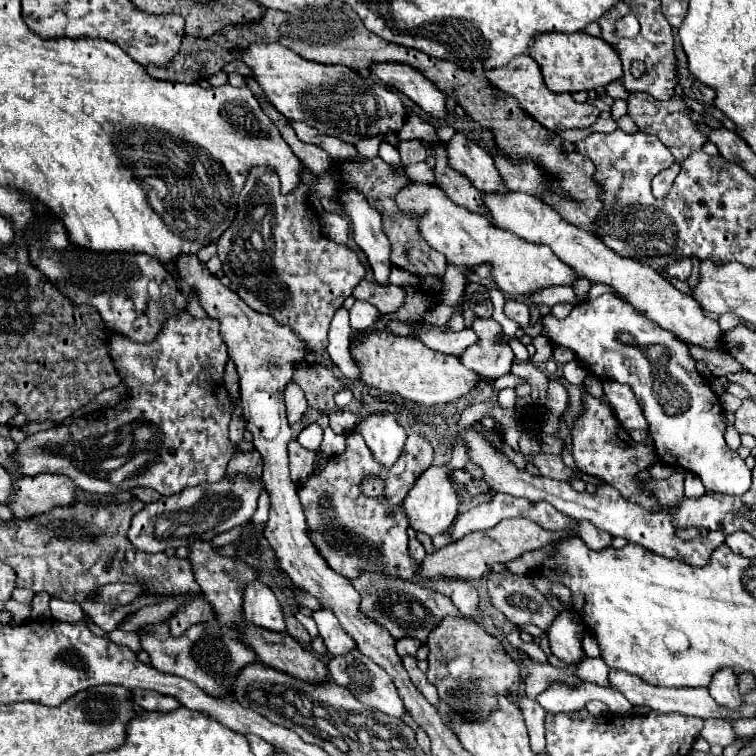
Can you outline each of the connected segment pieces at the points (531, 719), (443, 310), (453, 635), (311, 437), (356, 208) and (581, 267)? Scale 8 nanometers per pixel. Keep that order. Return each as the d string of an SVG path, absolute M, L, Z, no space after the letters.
M520 694L518 704L520 704L522 714L524 714L524 722L526 722L526 728L528 728L532 752L544 754L546 752L546 740L544 740L544 732L546 732L544 730L544 718L546 718L546 712L542 710L542 706L538 702L526 698L526 694Z
M436 304L436 308L432 310L426 310L424 316L422 316L422 322L426 324L432 324L432 326L446 326L446 322L450 320L450 306L444 306L444 304Z
M446 618L442 620L434 632L428 636L428 682L432 682L438 688L440 702L446 710L452 710L454 714L460 714L468 722L480 722L486 720L490 712L496 712L498 696L512 696L516 698L524 686L524 678L520 674L520 666L510 658L510 654L504 650L502 642L488 634L484 628L480 628L474 620L460 620L460 618Z
M310 424L306 426L300 434L298 434L298 442L300 446L304 446L306 450L318 450L320 442L322 442L322 428L318 424Z
M358 192L344 194L344 212L352 222L352 238L366 254L372 270L374 280L380 286L390 284L390 242L382 232L380 214L374 208L368 208L368 202Z
M510 192L506 196L494 196L486 194L484 204L488 212L494 218L494 226L510 230L518 234L520 238L532 242L532 244L546 244L552 248L552 252L568 264L572 270L576 270L578 276L590 280L592 284L600 282L610 288L614 288L616 294L620 294L628 304L632 304L640 314L654 320L664 330L670 330L680 340L702 346L702 348L718 348L720 346L720 326L716 320L710 320L704 316L700 304L680 290L676 290L662 274L656 270L634 262L630 258L622 258L616 252L612 252L608 246L600 244L600 240L572 224L568 224L558 212L554 212L550 206L546 206L536 196L528 196L524 192Z

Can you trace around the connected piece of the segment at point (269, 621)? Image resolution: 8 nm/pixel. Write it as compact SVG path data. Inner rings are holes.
M256 580L244 592L244 618L248 624L268 628L270 632L284 632L284 612L274 592Z

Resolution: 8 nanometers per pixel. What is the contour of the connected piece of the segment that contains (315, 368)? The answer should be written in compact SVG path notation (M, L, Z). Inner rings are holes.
M300 362L296 364L296 372L292 376L292 382L296 382L308 400L310 408L330 412L334 410L334 394L344 390L344 382L336 378L336 374L324 366L324 364L308 364Z

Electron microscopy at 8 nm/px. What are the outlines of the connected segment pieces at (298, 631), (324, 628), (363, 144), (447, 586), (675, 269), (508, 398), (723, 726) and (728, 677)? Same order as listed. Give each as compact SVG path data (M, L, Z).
M290 614L290 616L286 616L286 634L290 634L294 640L298 640L300 644L310 644L310 636L308 636L308 632L306 632L306 628L296 620L296 616L294 614Z
M320 608L314 612L312 618L316 620L320 636L326 644L326 650L332 656L340 656L340 654L348 654L348 652L356 650L356 642L340 628L340 622L336 620L336 616L332 612Z
M378 134L378 136L372 136L372 138L362 138L354 146L356 146L356 150L360 152L362 158L376 158L382 142L384 142L384 134Z
M434 578L430 584L436 592L446 594L464 616L474 618L478 614L478 592L470 582Z
M680 260L680 262L674 262L666 268L666 274L670 278L678 278L684 282L690 278L690 272L692 272L692 260Z
M514 388L500 390L498 396L496 396L496 404L500 408L514 408L514 404L516 404L516 392L514 392Z
M706 720L704 722L704 730L700 732L700 736L708 742L708 744L720 744L720 746L728 746L736 740L736 734L732 732L730 724L726 720Z
M728 668L720 670L714 674L714 680L710 684L710 696L716 700L718 706L722 708L732 708L738 710L742 704L742 696L738 692L738 684L736 684L736 674L730 672Z

